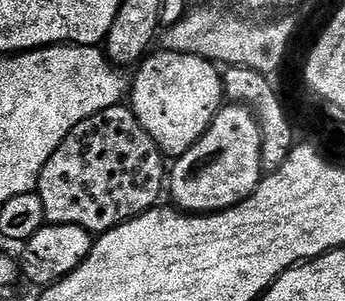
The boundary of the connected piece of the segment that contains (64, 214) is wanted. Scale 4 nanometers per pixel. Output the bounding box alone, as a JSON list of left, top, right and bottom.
[35,105,166,233]

